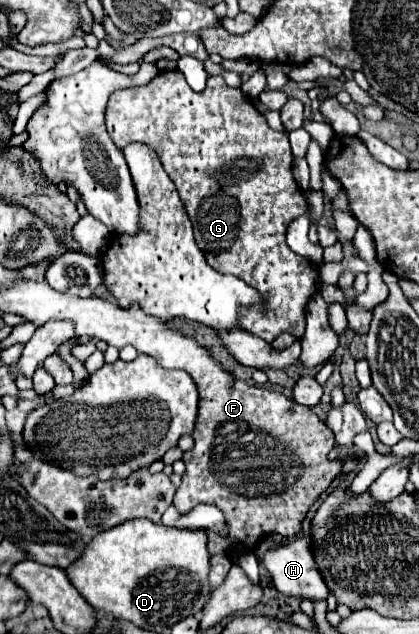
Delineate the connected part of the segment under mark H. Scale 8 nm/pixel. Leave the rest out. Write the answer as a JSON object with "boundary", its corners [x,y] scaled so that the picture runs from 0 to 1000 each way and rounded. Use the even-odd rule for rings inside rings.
{"boundary":[[[737,845],[695,852],[680,858],[661,858],[647,849],[637,849],[637,852],[618,855],[618,861],[609,864],[609,874],[618,877],[628,893],[637,896],[656,927],[671,937],[737,943],[737,946],[776,946],[780,943],[780,934],[785,934],[780,921],[771,918],[771,912],[752,893],[752,883],[742,880],[742,849]]]}

